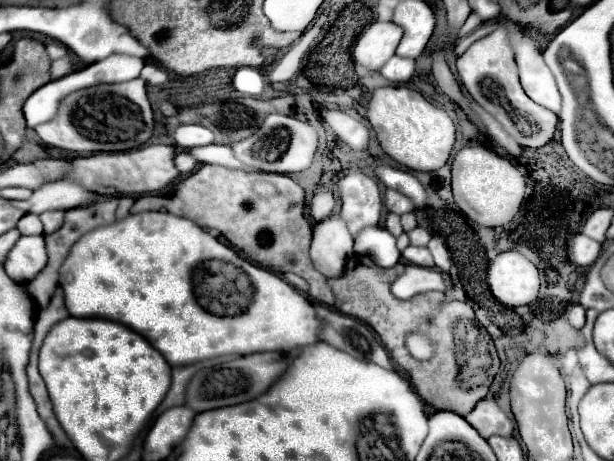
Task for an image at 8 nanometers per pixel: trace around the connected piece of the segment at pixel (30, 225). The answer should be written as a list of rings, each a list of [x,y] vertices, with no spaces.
[[[24,215],[16,227],[22,235],[42,235],[42,223],[38,215]]]

